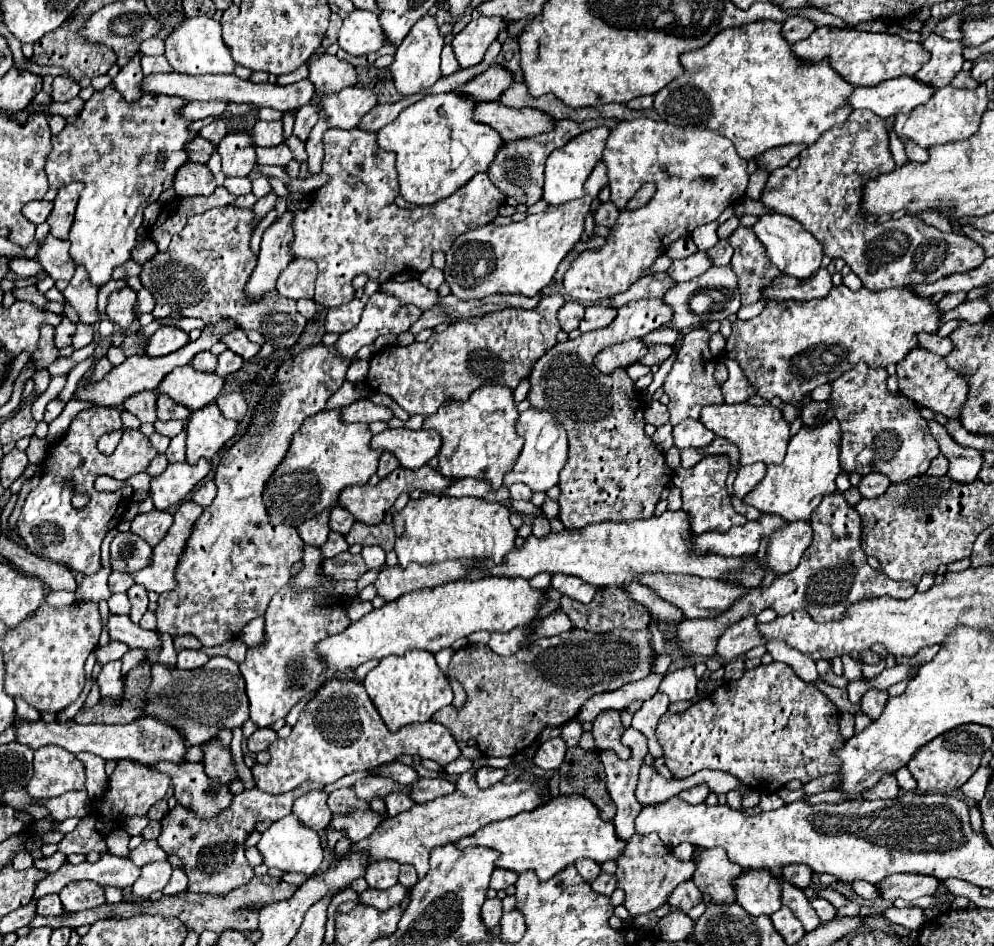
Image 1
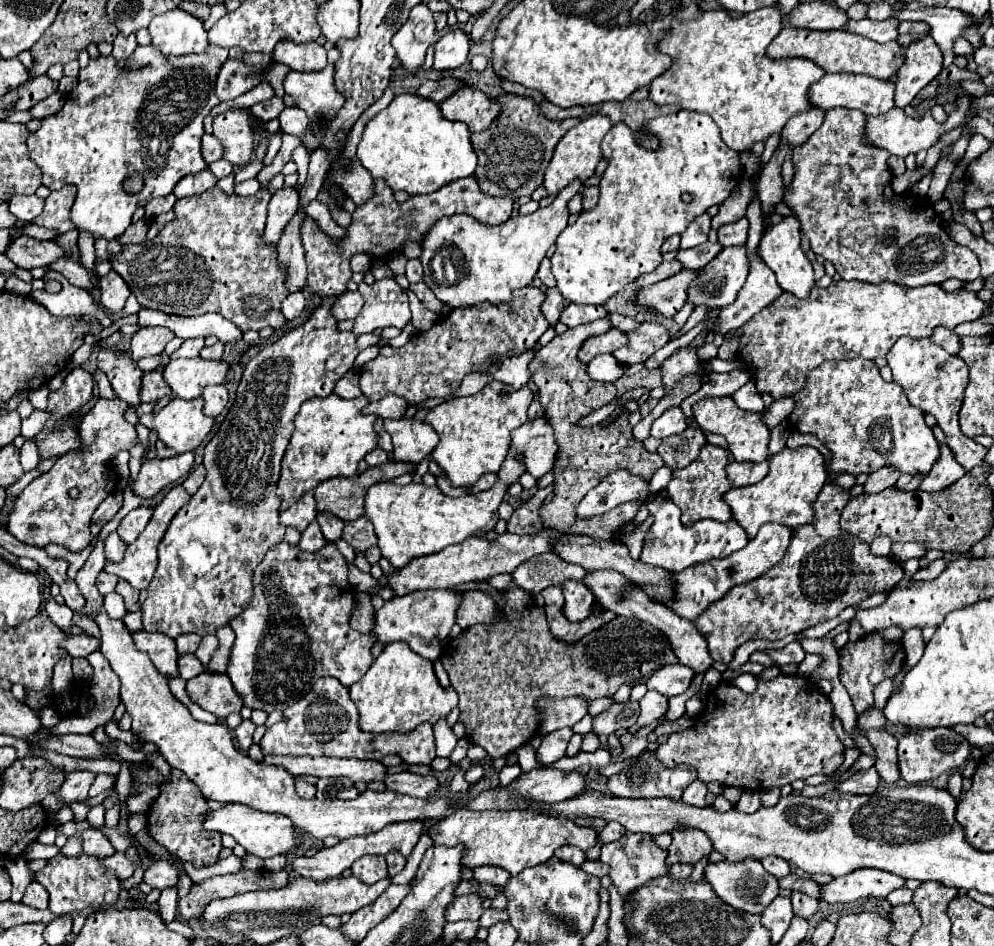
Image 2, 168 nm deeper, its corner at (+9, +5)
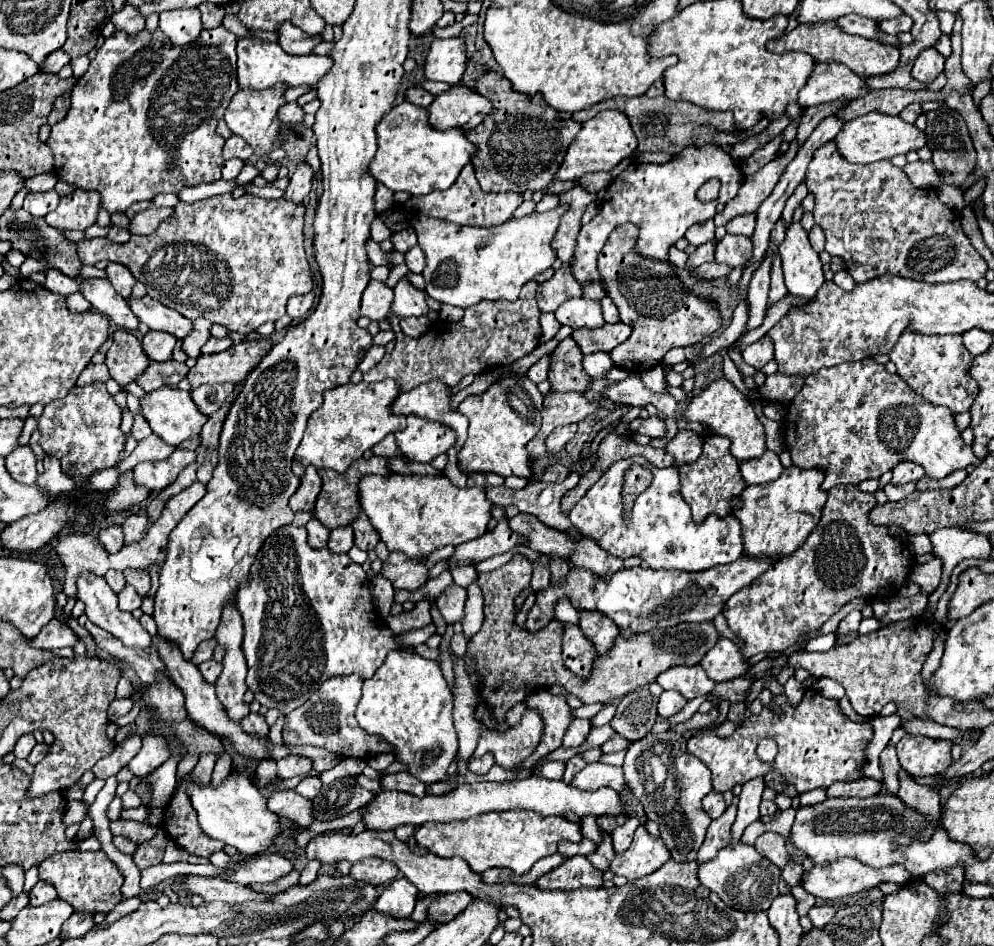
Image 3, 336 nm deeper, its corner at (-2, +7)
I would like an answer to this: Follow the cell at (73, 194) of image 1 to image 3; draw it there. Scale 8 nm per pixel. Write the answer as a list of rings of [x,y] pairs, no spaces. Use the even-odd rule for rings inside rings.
[[[77,188],[73,194],[63,196],[59,206],[45,216],[47,224],[59,230],[87,230],[97,220],[101,206],[99,192]]]

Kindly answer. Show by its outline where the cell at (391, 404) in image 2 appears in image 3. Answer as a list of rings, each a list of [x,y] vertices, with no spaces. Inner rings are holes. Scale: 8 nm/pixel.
[[[429,380],[409,392],[401,392],[393,402],[395,414],[415,414],[425,420],[437,420],[457,432],[455,446],[463,446],[467,440],[469,420],[451,408],[451,388],[441,380]]]

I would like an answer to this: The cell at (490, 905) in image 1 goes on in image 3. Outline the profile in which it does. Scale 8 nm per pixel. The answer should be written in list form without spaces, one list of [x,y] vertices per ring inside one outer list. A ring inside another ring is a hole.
[[[453,892],[453,894],[441,894],[441,896],[437,896],[431,904],[429,904],[429,908],[427,908],[427,918],[429,920],[433,920],[433,922],[449,922],[449,920],[453,920],[459,912],[463,912],[467,906],[469,906],[469,902],[473,900],[473,896],[471,894],[467,894],[467,892]]]

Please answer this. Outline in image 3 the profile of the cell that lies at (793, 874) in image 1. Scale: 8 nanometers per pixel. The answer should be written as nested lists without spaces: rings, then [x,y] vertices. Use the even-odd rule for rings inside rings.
[[[763,832],[755,840],[753,848],[761,856],[765,856],[769,862],[773,862],[775,866],[779,866],[779,868],[783,868],[789,862],[789,854],[787,854],[787,848],[785,848],[785,838],[779,836],[779,834],[775,834],[775,832]]]

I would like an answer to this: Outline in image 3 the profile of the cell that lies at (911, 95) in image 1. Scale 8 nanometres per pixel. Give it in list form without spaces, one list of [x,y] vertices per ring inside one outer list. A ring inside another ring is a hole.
[[[817,62],[813,72],[809,74],[809,80],[805,88],[801,88],[797,102],[807,106],[817,106],[823,102],[833,102],[837,98],[859,98],[865,96],[869,90],[861,76],[853,74],[845,64],[829,62],[821,64]]]

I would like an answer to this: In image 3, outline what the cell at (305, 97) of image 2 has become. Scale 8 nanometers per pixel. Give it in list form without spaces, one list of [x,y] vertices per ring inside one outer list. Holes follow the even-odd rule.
[[[245,36],[237,40],[237,78],[239,78],[239,88],[255,88],[255,90],[265,90],[269,86],[275,86],[277,82],[285,82],[289,86],[303,86],[311,84],[317,88],[317,82],[323,74],[329,72],[331,68],[331,58],[329,56],[291,56],[279,48],[277,42],[267,42],[259,40],[255,36]]]

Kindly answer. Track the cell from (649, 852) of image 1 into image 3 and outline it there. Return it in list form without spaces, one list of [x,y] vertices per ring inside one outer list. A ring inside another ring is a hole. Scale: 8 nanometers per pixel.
[[[639,826],[629,850],[615,854],[609,870],[617,876],[625,876],[631,882],[655,872],[669,858],[671,854],[667,846],[657,836],[651,836],[645,826]]]

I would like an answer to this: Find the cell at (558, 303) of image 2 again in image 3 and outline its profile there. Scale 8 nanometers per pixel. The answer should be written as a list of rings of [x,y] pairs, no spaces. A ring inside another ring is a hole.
[[[561,266],[555,270],[553,278],[537,286],[537,304],[541,312],[555,312],[559,304],[569,298],[581,296],[581,284],[577,284],[569,266]]]

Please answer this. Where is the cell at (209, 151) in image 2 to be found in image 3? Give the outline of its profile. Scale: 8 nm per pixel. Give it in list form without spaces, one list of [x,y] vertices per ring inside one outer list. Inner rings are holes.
[[[231,136],[231,138],[225,142],[223,156],[225,156],[225,160],[229,160],[229,158],[249,160],[249,158],[253,156],[253,148],[249,148],[249,144],[247,144],[241,136]]]

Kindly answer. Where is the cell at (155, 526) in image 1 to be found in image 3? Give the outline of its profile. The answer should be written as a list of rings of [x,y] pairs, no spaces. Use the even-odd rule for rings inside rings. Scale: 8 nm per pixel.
[[[131,514],[125,522],[123,522],[123,536],[125,536],[125,544],[133,544],[139,542],[143,538],[143,530],[147,526],[147,518],[145,514]]]

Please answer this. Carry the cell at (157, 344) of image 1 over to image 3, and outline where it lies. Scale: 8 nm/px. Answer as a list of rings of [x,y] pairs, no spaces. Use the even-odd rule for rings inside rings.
[[[151,330],[143,338],[143,350],[149,356],[149,360],[153,360],[153,362],[171,360],[175,344],[177,344],[177,340],[173,336],[169,336],[167,332],[155,332],[155,330]]]

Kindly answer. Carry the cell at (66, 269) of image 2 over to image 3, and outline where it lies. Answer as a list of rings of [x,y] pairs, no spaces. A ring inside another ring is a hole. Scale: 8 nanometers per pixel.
[[[87,278],[81,282],[81,294],[85,300],[101,314],[105,314],[111,322],[125,330],[137,330],[139,320],[131,312],[127,300],[115,292],[107,278]]]

